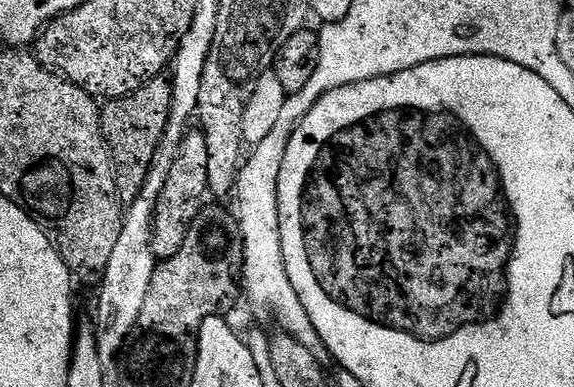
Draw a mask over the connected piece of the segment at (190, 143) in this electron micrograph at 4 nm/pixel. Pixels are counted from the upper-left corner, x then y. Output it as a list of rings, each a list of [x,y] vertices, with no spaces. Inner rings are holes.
[[[191,130],[184,135],[181,146],[173,158],[173,166],[169,166],[169,176],[165,178],[165,186],[161,186],[161,194],[155,203],[155,217],[151,226],[151,250],[156,261],[172,260],[181,250],[185,242],[185,234],[195,220],[195,215],[205,206],[203,199],[208,199],[209,189],[207,186],[207,167],[209,166],[209,146],[202,130]]]

